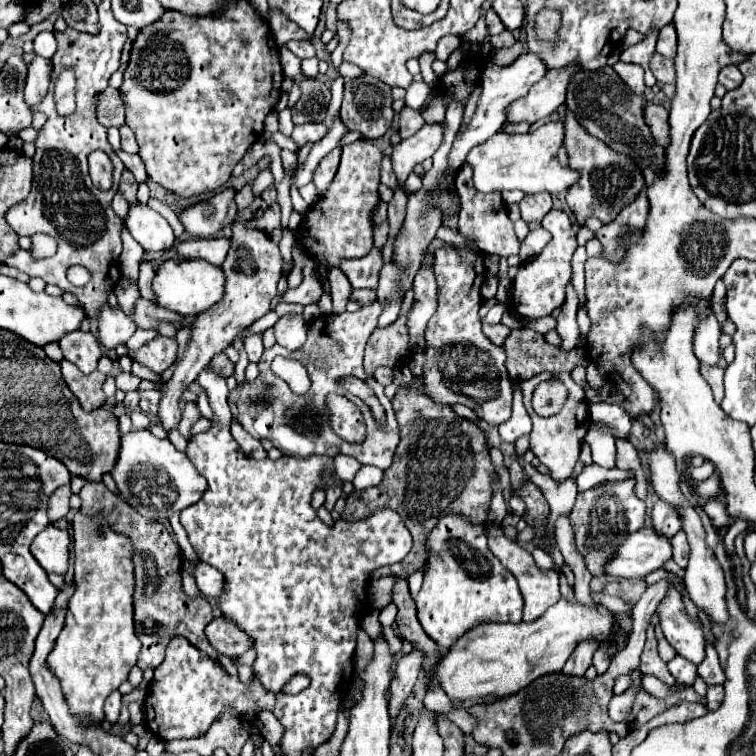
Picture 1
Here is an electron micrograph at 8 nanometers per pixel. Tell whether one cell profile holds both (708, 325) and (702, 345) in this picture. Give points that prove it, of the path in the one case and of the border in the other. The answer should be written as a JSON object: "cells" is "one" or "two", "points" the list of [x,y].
{"cells":"one","points":[[706,335]]}

